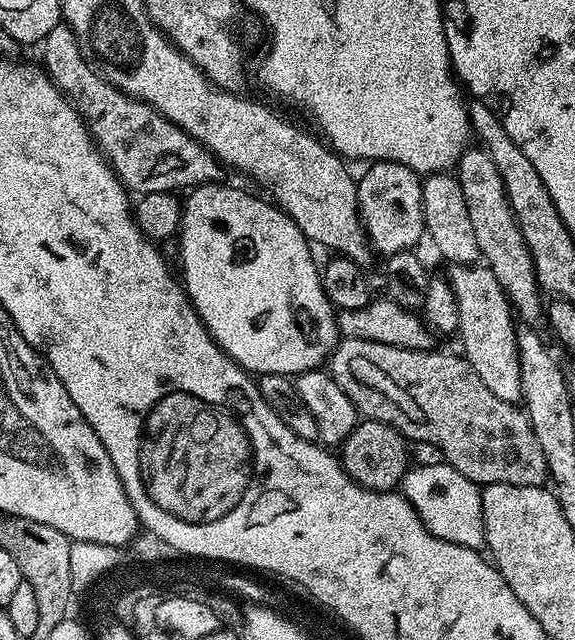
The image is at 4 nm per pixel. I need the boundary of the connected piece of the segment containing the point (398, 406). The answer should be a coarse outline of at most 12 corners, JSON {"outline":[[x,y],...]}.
{"outline":[[343,339],[364,418],[433,443],[478,487],[543,485],[519,405],[458,352]]}

